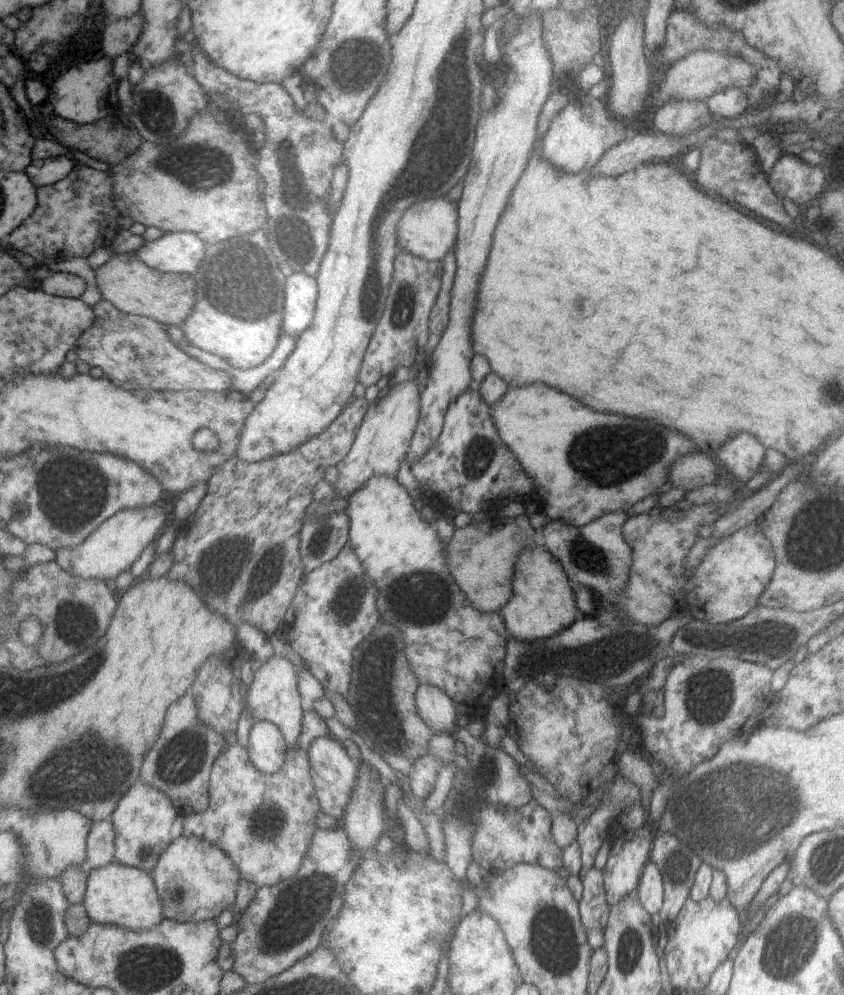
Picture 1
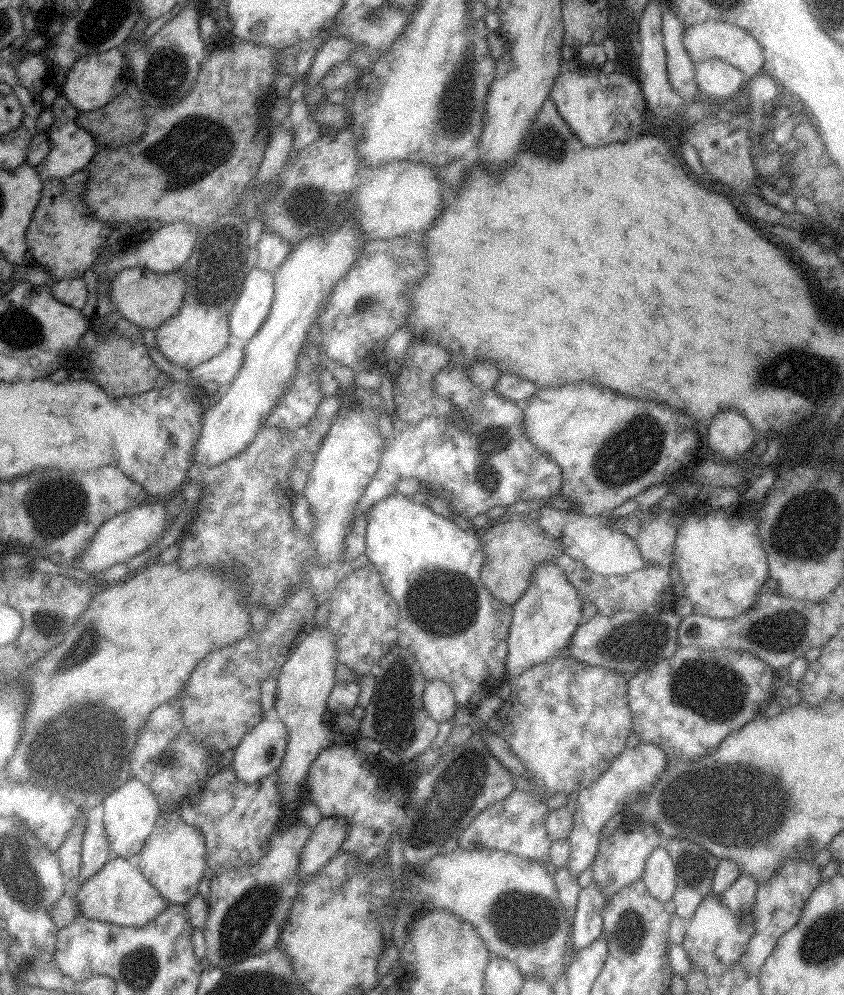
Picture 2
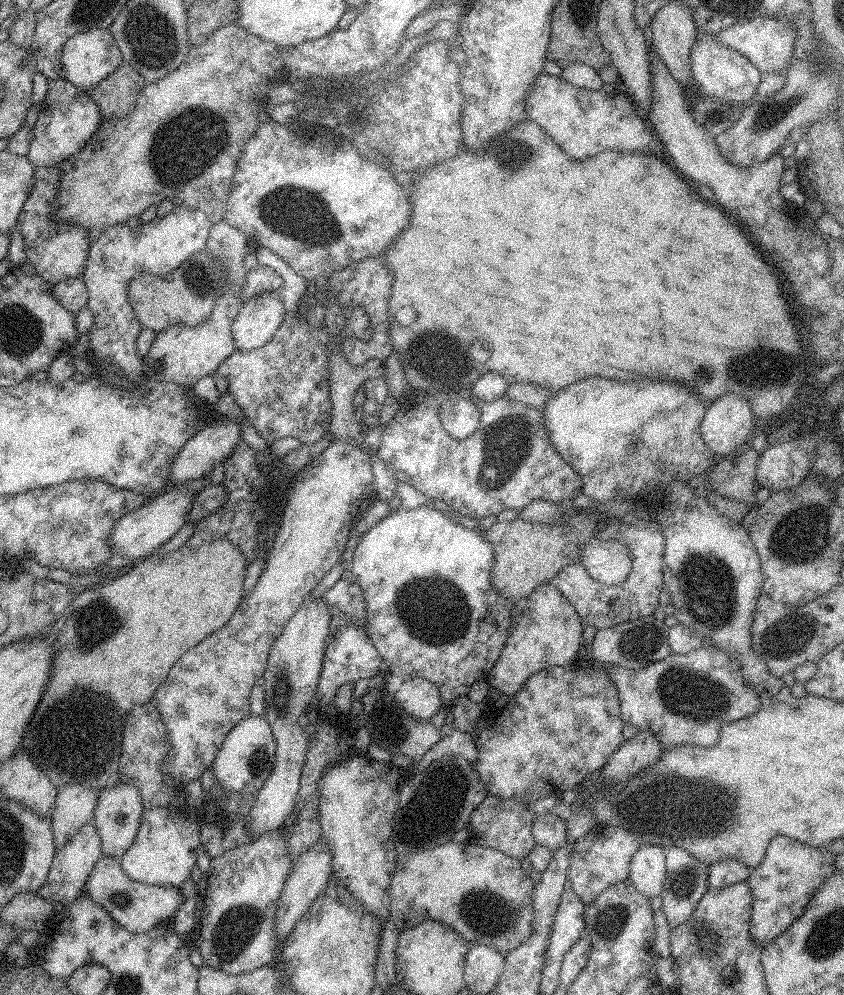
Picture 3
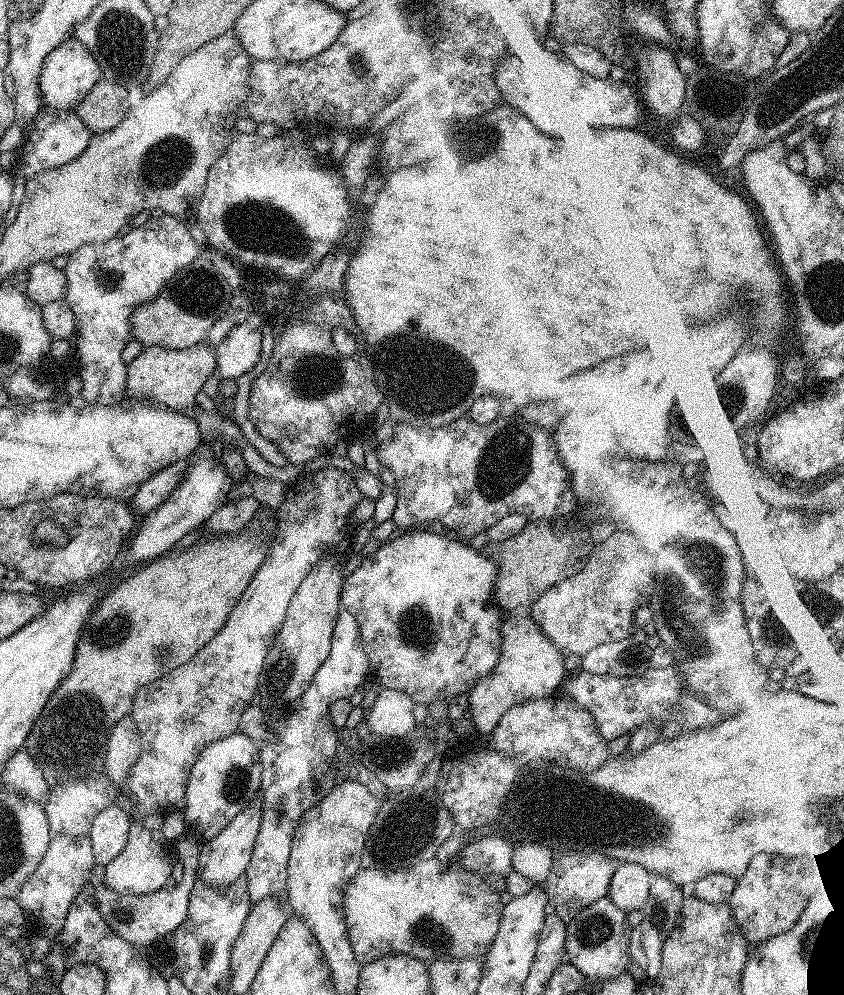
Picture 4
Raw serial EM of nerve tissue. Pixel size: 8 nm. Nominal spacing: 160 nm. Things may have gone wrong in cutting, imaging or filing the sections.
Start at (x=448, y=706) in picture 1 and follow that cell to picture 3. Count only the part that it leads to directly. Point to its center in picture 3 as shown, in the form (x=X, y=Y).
(x=421, y=699)

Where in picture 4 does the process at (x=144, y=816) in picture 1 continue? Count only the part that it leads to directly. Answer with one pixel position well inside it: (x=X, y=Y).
(x=110, y=835)

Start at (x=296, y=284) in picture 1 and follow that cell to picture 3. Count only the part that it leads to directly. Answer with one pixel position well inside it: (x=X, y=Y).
(x=261, y=318)

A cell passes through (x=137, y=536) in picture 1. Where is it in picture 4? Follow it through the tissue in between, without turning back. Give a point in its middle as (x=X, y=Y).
(x=207, y=486)

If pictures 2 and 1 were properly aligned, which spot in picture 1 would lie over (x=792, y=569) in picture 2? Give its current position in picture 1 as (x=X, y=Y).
(x=801, y=575)

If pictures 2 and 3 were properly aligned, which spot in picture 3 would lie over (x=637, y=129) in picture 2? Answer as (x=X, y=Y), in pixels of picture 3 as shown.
(x=635, y=145)

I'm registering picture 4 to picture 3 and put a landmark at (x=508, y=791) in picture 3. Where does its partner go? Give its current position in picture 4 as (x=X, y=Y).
(x=487, y=814)

